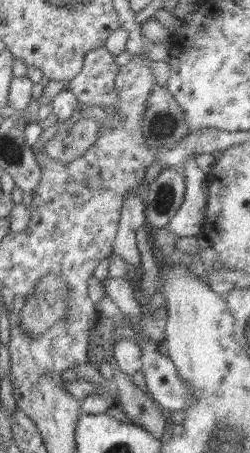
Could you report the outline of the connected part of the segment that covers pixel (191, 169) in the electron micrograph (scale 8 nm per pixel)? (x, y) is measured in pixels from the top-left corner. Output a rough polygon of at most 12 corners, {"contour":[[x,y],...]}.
{"contour":[[192,154],[180,168],[185,198],[167,226],[179,239],[200,235],[207,177]]}

